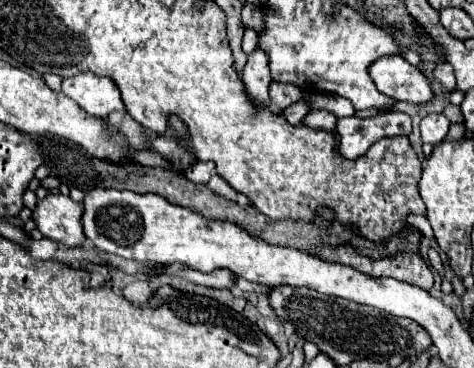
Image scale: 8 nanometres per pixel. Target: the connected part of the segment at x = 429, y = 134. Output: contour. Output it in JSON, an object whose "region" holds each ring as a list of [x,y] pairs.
{"region":[[[428,114],[426,118],[422,118],[420,122],[420,134],[422,134],[422,142],[430,142],[430,144],[438,144],[446,138],[448,134],[448,118],[444,114]]]}

